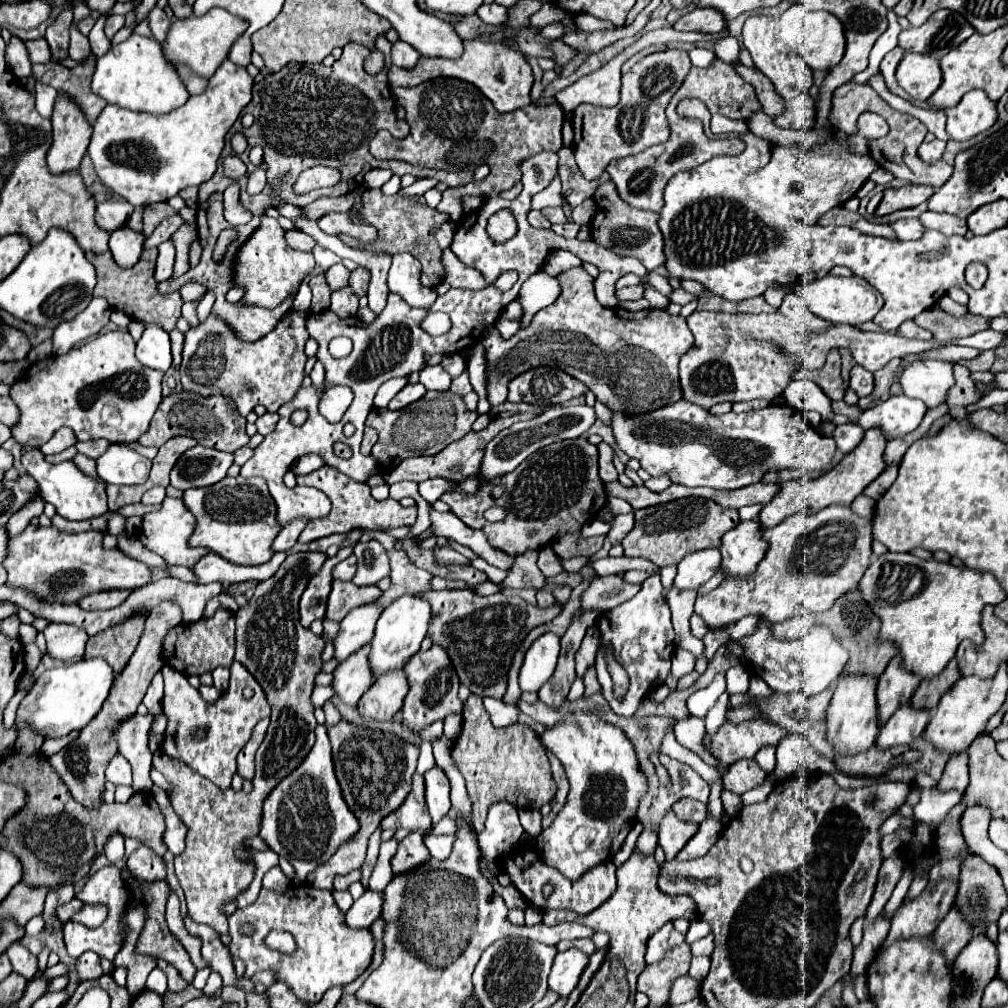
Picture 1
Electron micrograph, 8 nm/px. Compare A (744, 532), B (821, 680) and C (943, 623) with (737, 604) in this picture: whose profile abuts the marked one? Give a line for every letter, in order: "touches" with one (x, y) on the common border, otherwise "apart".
A: touches (758, 563)
B: touches (766, 620)
C: touches (865, 571)

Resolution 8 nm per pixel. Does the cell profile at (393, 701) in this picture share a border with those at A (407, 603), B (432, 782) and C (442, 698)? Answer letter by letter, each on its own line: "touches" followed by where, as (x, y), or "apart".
A: touches (388, 671)
B: apart
C: touches (406, 693)

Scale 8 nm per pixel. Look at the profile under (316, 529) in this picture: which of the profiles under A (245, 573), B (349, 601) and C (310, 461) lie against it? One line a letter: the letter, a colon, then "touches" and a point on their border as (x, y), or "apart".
A: apart
B: apart
C: touches (311, 471)

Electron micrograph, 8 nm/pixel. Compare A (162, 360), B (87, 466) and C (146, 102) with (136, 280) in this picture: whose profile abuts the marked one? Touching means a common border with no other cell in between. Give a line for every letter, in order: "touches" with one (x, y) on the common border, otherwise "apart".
A: touches (158, 326)
B: apart
C: apart

